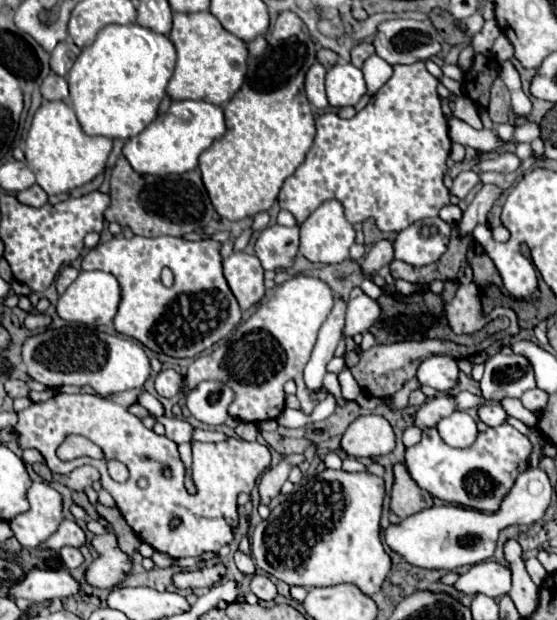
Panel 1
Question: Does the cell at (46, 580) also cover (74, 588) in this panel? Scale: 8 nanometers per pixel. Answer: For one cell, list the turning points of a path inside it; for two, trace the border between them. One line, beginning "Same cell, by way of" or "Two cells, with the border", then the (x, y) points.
Same cell, by way of (59, 587)

